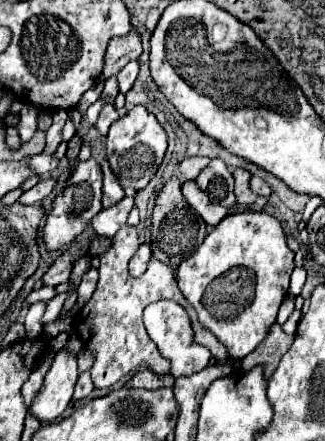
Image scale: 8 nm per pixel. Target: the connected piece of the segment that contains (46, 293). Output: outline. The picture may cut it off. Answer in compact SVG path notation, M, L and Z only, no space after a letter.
M43 287L39 291L31 291L25 299L25 305L33 305L35 301L49 301L51 297L55 295L55 289L53 287Z

